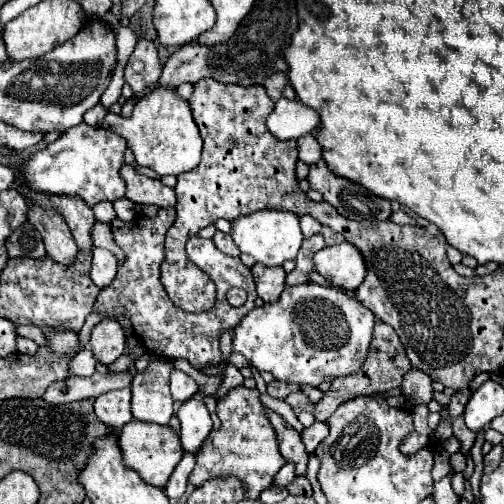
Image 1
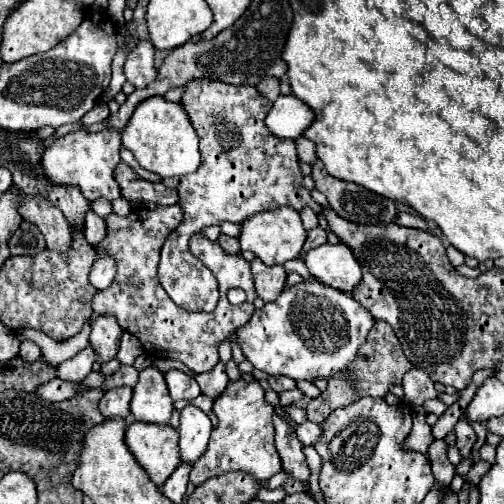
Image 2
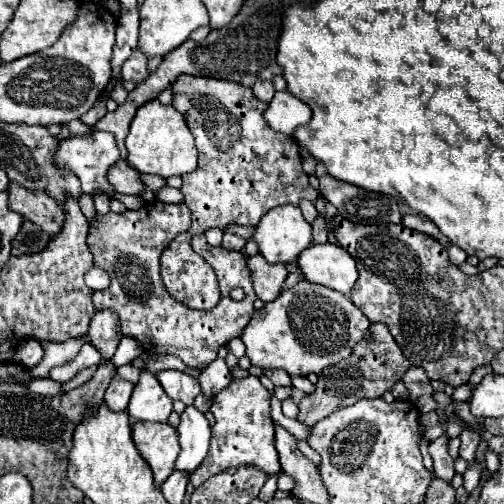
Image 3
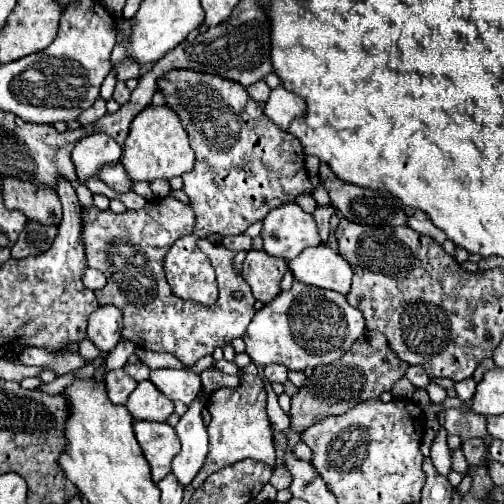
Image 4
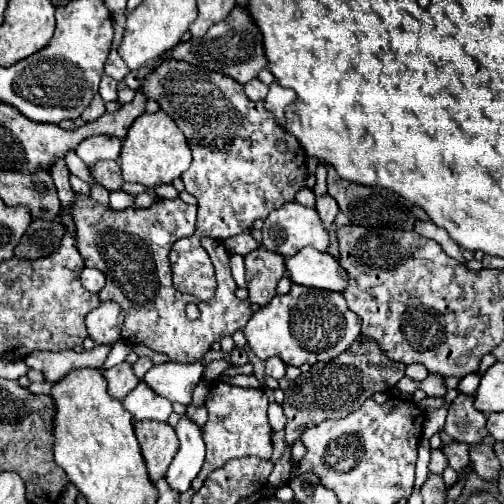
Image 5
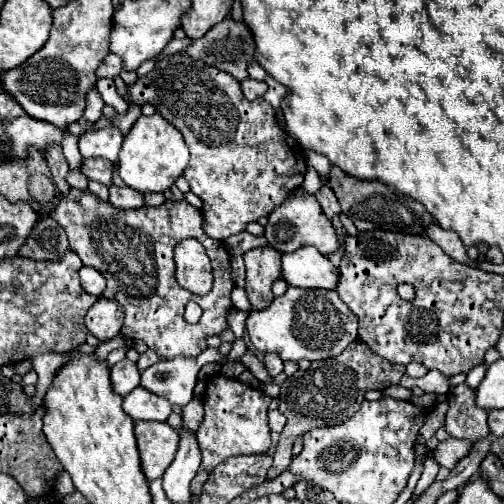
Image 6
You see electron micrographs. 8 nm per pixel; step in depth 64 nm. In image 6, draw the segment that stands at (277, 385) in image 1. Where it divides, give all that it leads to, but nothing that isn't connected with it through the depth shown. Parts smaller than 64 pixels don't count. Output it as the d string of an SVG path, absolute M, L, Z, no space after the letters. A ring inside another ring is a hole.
M264 354L264 366L272 378L282 372L282 360L276 354Z

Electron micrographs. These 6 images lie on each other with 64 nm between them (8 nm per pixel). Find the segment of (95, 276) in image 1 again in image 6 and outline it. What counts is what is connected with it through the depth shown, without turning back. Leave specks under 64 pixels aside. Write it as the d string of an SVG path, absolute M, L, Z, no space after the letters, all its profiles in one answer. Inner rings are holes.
M82 266L82 268L80 268L80 284L82 284L82 288L84 288L88 294L100 296L100 294L104 292L106 280L104 280L104 276L100 276L100 272L96 272L94 268Z

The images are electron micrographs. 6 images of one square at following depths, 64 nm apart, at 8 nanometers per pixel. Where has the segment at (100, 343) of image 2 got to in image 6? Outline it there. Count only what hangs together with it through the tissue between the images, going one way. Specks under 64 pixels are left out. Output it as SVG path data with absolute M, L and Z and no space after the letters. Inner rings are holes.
M98 298L98 302L86 314L86 328L100 340L110 340L120 334L122 328L122 308L116 300Z

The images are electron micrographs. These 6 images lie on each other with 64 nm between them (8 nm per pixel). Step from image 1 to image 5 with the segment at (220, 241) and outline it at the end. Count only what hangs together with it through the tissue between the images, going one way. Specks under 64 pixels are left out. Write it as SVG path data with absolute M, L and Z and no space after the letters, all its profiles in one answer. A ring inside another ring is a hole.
M242 232L240 236L232 236L224 240L224 246L228 248L230 254L240 254L240 256L246 256L248 252L260 248L260 244L250 236L250 232Z

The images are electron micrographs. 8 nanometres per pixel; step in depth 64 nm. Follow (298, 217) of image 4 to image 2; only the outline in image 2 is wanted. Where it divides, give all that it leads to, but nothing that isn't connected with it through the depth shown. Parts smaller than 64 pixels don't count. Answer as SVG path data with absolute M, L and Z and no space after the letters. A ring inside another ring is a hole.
M288 206L260 212L260 216L252 216L252 220L242 222L242 234L240 234L240 246L242 250L252 250L264 264L284 264L288 260L294 260L300 256L300 250L306 242L308 232L302 226L298 210L292 210Z

